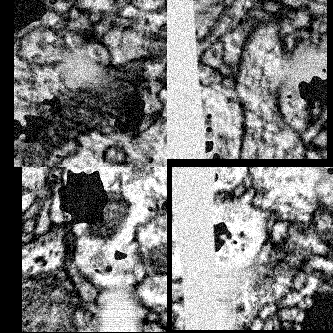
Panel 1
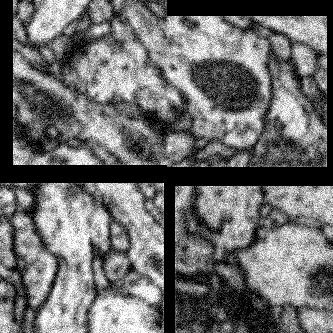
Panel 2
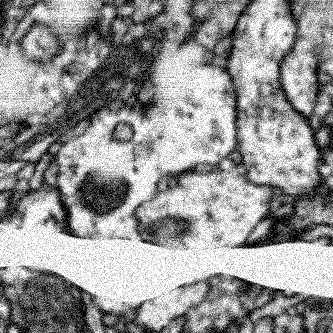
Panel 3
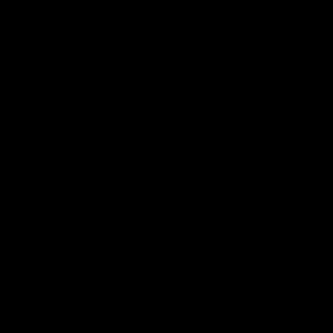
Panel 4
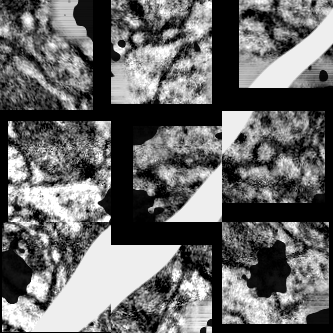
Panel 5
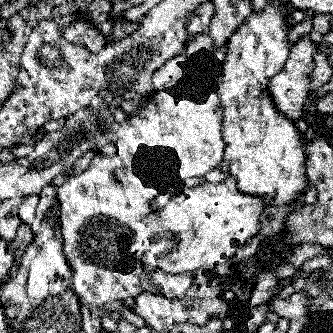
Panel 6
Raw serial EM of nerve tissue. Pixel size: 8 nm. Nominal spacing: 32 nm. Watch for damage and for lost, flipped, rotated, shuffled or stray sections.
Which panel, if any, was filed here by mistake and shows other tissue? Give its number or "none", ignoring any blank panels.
5

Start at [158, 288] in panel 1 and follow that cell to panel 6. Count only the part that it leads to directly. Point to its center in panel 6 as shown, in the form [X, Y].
[159, 312]

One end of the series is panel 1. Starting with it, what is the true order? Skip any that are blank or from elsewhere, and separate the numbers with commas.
1, 3, 6, 2

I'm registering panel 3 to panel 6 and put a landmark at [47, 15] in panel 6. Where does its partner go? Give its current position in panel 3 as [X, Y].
[39, 1]

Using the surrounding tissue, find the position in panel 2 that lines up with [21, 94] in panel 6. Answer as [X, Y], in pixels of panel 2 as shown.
[162, 82]

